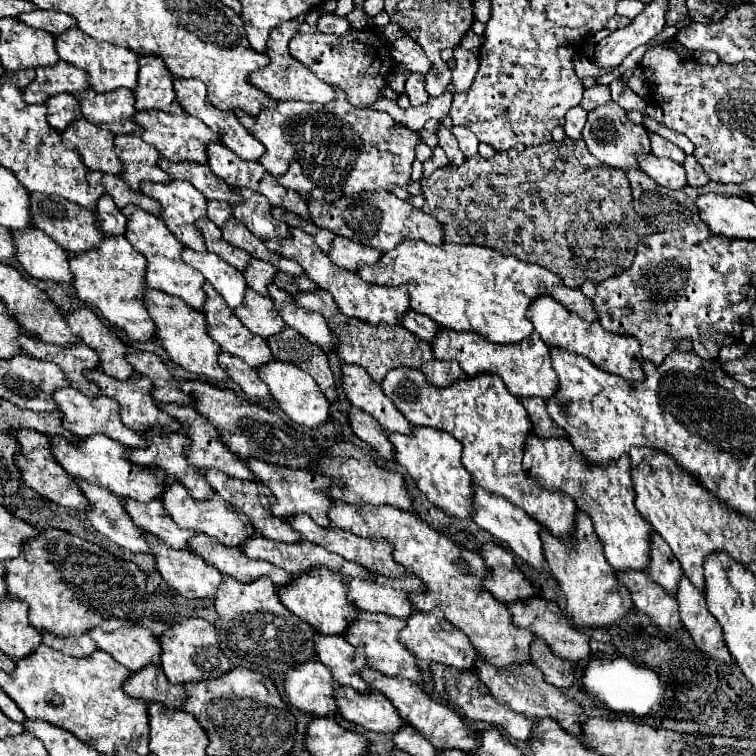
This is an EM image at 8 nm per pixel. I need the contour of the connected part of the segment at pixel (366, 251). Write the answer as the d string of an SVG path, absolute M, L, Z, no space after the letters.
M335 236L331 250L329 250L329 258L339 266L345 268L349 272L357 272L357 264L365 262L365 264L377 264L377 260L381 258L381 252L377 248L371 246L363 246L359 242L353 242L351 238L343 238L343 236Z

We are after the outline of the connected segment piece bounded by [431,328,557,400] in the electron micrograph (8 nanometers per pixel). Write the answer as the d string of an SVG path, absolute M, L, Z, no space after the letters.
M439 328L437 336L431 340L431 350L439 360L457 360L467 376L475 376L479 372L499 374L507 390L517 398L539 396L547 400L557 390L557 376L551 366L549 348L537 332L531 332L531 336L527 336L517 344L495 344L475 332L455 332L455 330Z

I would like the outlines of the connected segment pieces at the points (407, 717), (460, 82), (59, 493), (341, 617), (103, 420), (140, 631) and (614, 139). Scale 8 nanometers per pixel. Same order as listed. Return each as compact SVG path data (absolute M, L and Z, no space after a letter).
M365 668L361 672L361 676L363 676L363 680L367 680L367 684L373 684L375 690L379 690L381 694L385 694L393 702L393 706L399 710L399 716L407 724L411 724L419 734L423 734L435 748L439 748L439 750L451 750L451 748L455 748L455 750L461 750L465 754L475 752L479 748L479 744L481 744L479 734L473 732L473 730L469 730L469 726L463 722L463 718L459 716L459 712L453 710L453 708L447 708L447 706L443 706L443 704L439 704L435 700L431 700L411 680L401 678L401 676L389 678L389 676L383 676L383 674L379 674L379 672L371 670L371 668Z
M461 48L457 51L456 66L453 68L453 85L456 92L467 92L467 88L471 86L475 74L479 67L477 54L473 54L471 50Z
M11 432L11 436L17 438L21 452L15 456L15 462L19 462L21 474L23 474L23 482L33 488L37 494L41 494L43 498L59 504L59 506L67 506L67 508L75 508L79 512L87 512L91 508L91 502L83 496L83 492L79 490L75 478L71 478L55 460L53 450L51 450L51 440L39 432Z
M319 568L319 572L307 572L293 580L289 586L279 588L279 598L283 606L287 606L297 618L309 622L319 634L345 634L347 626L355 620L357 608L347 600L347 582L339 574L327 572L327 568Z
M63 388L63 392L55 392L55 402L59 404L59 410L63 412L63 428L73 432L77 438L89 438L95 434L105 434L111 440L117 440L129 448L147 448L147 442L143 440L141 434L129 430L119 416L119 404L113 398L107 396L85 396L75 388Z
M127 626L117 632L105 632L101 628L93 628L89 632L95 644L109 652L119 664L127 666L131 672L139 672L149 664L157 664L161 660L161 644L159 638L143 626Z
M613 100L603 104L603 106L597 106L593 108L589 114L587 114L587 124L583 128L583 140L587 142L587 148L589 152L601 160L603 164L607 166L613 166L613 168L639 168L635 164L635 158L637 154L641 152L651 152L649 148L649 140L647 140L647 132L641 124L633 124L625 110L615 104Z

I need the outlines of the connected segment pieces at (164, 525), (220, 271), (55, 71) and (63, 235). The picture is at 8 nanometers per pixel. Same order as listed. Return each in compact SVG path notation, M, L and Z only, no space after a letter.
M123 500L123 504L127 506L127 512L137 526L141 526L149 534L155 534L157 538L161 538L171 548L179 548L179 550L187 548L189 538L197 534L195 530L179 528L171 520L171 516L167 516L167 510L163 508L163 504L159 500L157 502L153 500L151 504L143 504L143 502L135 502L135 500Z
M189 248L181 252L181 258L185 264L197 268L205 276L205 280L223 296L229 308L237 308L243 302L247 284L237 268L231 268L225 260L211 252L195 252Z
M59 60L53 66L35 70L35 80L27 88L23 88L23 100L27 104L41 104L49 96L55 96L61 92L73 94L83 90L87 90L85 74L79 68Z
M31 192L31 224L35 224L35 228L51 236L51 240L55 240L69 254L91 250L99 246L99 242L105 238L105 234L99 232L99 228L95 226L93 212L69 200L63 200L61 196L51 196L51 194L41 194L41 192Z

